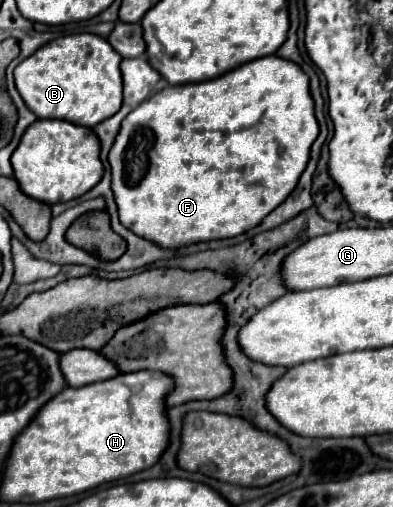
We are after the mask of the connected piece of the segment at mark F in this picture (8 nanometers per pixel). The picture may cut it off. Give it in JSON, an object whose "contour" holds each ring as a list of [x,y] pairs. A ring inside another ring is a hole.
{"contour":[[[278,55],[248,61],[208,81],[168,85],[140,103],[122,121],[122,129],[108,155],[120,223],[164,247],[246,233],[292,193],[306,169],[316,137],[318,121],[314,117],[308,75],[294,61]]]}

